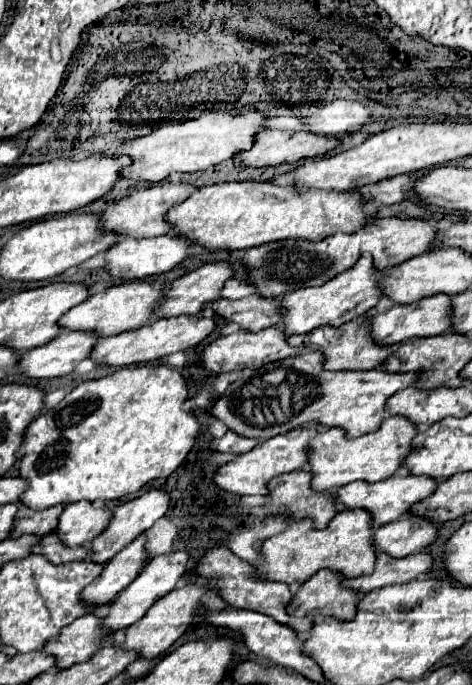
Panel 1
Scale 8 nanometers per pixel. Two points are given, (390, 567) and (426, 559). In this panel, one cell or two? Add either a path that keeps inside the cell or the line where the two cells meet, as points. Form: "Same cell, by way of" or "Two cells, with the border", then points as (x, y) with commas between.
Same cell, by way of (409, 568)

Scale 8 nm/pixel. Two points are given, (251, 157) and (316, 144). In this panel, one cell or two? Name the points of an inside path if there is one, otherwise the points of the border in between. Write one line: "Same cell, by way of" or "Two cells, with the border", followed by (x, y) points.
Same cell, by way of (284, 152)

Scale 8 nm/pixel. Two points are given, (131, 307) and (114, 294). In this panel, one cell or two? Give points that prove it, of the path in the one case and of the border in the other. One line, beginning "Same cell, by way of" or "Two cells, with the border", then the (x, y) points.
Same cell, by way of (129, 309)

